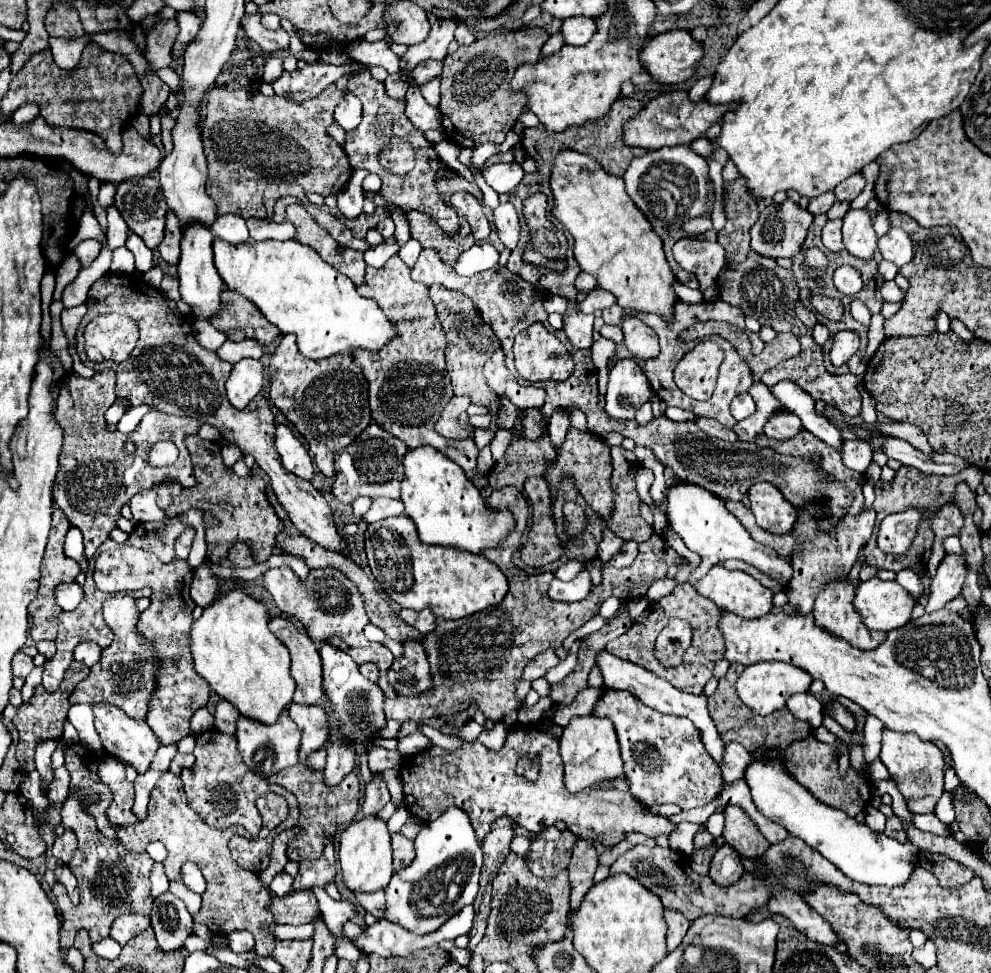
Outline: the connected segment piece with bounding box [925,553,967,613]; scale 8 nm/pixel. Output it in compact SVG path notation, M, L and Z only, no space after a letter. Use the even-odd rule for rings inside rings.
M945 555L935 579L929 585L929 601L925 605L925 611L939 611L949 601L959 597L965 573L965 555Z

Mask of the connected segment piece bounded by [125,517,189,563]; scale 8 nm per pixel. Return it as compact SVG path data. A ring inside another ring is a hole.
M179 517L165 519L165 521L159 521L159 523L137 523L125 544L149 549L163 563L171 563L175 559L175 549L173 549L175 539L185 529L189 529L189 525L179 521Z

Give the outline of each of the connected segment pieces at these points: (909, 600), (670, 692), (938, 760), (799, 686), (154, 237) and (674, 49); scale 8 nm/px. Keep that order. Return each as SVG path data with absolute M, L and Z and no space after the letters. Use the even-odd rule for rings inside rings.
M873 577L861 581L855 591L855 609L859 611L863 625L871 631L891 631L911 621L913 597L897 583Z
M601 651L597 653L595 657L595 665L601 669L603 673L603 679L605 679L605 687L611 687L611 689L625 689L629 693L633 693L637 699L641 699L647 707L653 707L655 711L661 711L661 713L671 713L671 715L679 715L679 717L687 717L695 723L695 727L701 731L701 739L707 747L707 751L713 755L713 759L717 763L721 763L721 753L723 753L723 747L725 743L721 741L719 737L719 731L713 723L713 719L709 717L707 713L707 697L705 695L689 695L689 693L683 693L679 689L675 689L673 685L669 685L665 679L657 677L657 675L651 675L647 669L635 665L635 663L629 663L625 659L619 659L607 651Z
M883 729L883 747L881 747L881 761L887 767L891 779L897 783L901 795L907 801L907 809L917 813L933 813L939 797L945 793L943 787L943 773L945 763L939 747L929 741L921 741L915 733L895 733Z
M767 661L767 663L749 665L741 673L741 677L737 681L737 693L749 709L753 709L759 715L769 715L769 713L781 709L791 695L809 691L811 681L813 681L811 675L807 675L807 671L803 671L795 665L787 665L787 663L779 663L779 661Z
M149 175L149 177L127 179L127 181L119 183L117 193L115 193L115 205L121 213L121 217L125 219L127 227L133 233L137 233L145 241L147 247L151 247L155 251L165 237L165 217L167 217L167 209L169 209L159 181Z
M683 29L655 35L639 53L639 59L641 59L643 67L647 69L647 73L651 75L651 79L657 83L665 83L665 85L675 85L675 83L689 79L693 75L695 67L699 65L701 57L703 57L701 43L693 41L691 33L683 31Z

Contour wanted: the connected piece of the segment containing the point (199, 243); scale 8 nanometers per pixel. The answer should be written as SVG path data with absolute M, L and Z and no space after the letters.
M189 223L183 227L181 235L181 261L179 261L179 281L181 281L181 299L193 307L193 315L199 319L211 319L221 309L221 277L213 265L213 233L203 223Z

